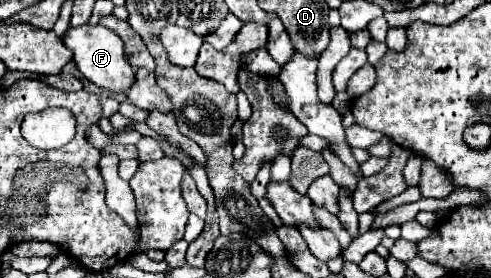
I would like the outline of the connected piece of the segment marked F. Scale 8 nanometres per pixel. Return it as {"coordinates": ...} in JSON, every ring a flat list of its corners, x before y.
{"coordinates":[[92,25,70,27,64,35,64,45,74,53,74,61,76,61,78,71,88,81,92,81,94,85,98,85,102,89,108,89,108,91,122,93,134,83,134,71,132,71,132,67,128,65,128,61,124,57,122,39,114,31,110,31,102,25,96,25,96,27,92,27]]}

